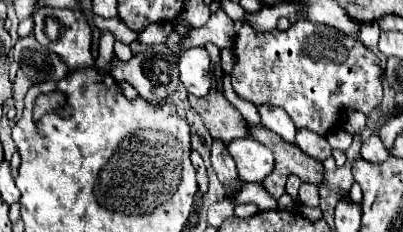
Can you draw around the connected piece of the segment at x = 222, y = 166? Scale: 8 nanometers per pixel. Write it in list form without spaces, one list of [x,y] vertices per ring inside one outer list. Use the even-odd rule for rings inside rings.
[[[214,140],[214,142],[212,142],[212,166],[214,166],[220,182],[228,182],[228,184],[232,184],[234,188],[240,188],[242,182],[238,180],[234,160],[232,160],[232,156],[228,154],[226,144],[224,144],[222,140]]]

